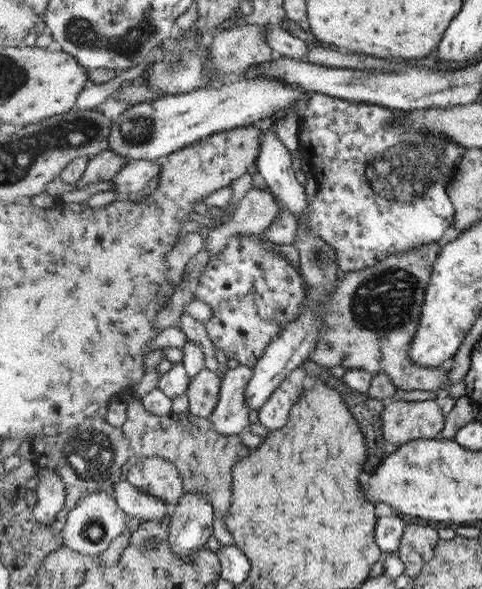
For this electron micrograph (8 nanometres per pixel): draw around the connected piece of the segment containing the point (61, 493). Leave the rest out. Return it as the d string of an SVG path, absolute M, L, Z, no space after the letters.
M41 469L38 473L40 482L35 491L34 517L43 528L57 522L57 516L65 508L65 502L67 502L67 490L65 490L63 478L55 470Z

